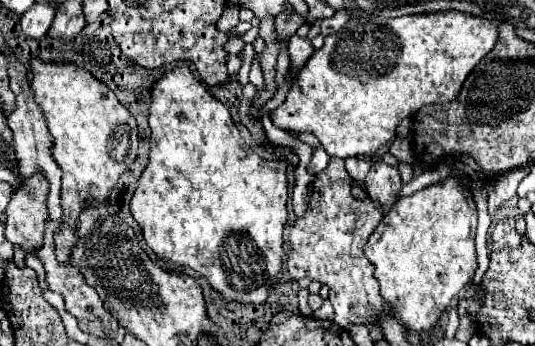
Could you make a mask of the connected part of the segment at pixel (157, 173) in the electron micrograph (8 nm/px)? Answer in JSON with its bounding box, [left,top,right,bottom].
[130,66,288,304]

